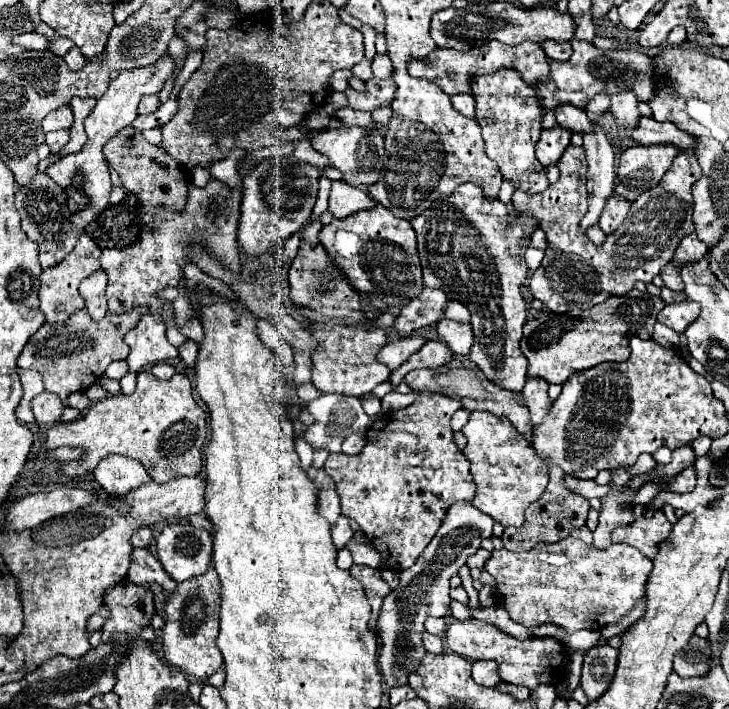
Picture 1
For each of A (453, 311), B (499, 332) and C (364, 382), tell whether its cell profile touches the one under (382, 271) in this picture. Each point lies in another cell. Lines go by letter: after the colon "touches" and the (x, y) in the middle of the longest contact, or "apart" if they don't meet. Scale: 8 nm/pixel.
A: apart
B: touches (417, 253)
C: touches (336, 265)

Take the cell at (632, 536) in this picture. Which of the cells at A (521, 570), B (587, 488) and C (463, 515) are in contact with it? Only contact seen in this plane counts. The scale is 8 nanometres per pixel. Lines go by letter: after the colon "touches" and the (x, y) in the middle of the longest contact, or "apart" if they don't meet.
A: touches (634, 548)
B: apart
C: apart

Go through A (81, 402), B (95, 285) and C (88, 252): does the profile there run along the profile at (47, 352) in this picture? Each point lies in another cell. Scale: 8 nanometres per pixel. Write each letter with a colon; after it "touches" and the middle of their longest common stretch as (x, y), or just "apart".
A: touches (71, 394)
B: touches (92, 317)
C: touches (67, 318)

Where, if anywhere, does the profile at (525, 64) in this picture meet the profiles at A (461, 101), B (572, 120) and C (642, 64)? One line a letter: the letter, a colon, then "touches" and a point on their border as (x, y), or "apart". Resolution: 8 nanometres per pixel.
A: touches (460, 93)
B: apart
C: touches (548, 73)

